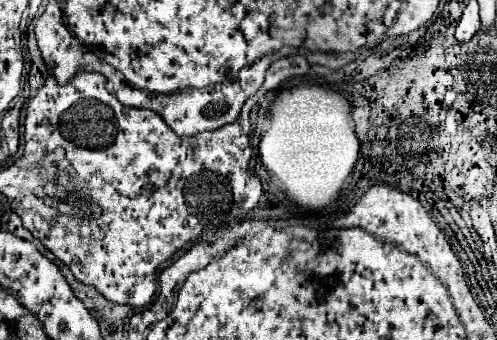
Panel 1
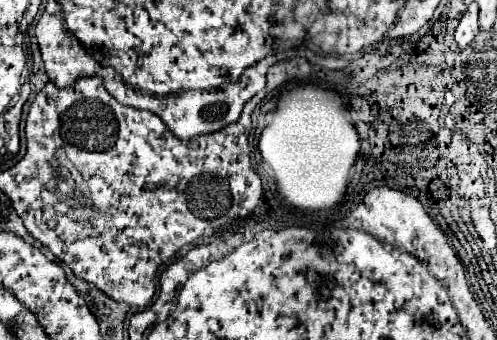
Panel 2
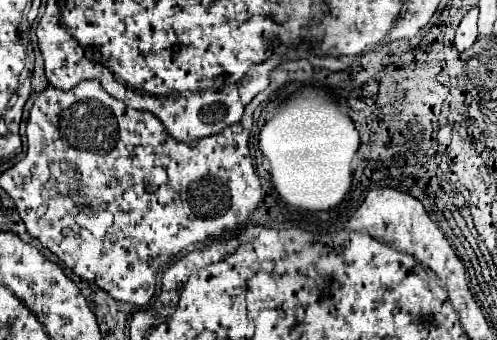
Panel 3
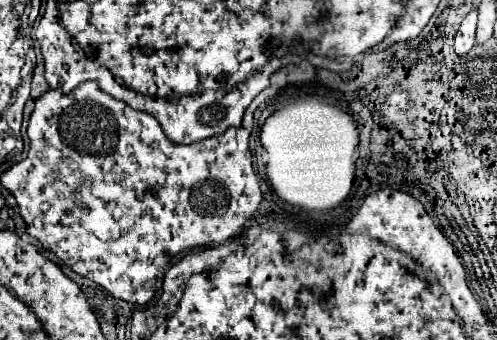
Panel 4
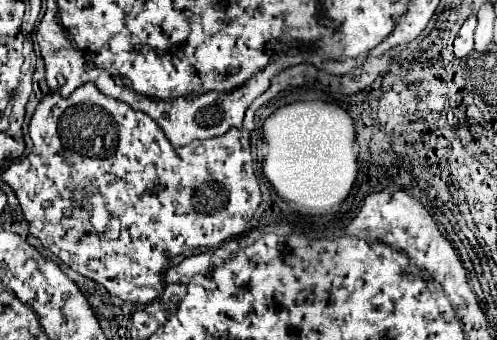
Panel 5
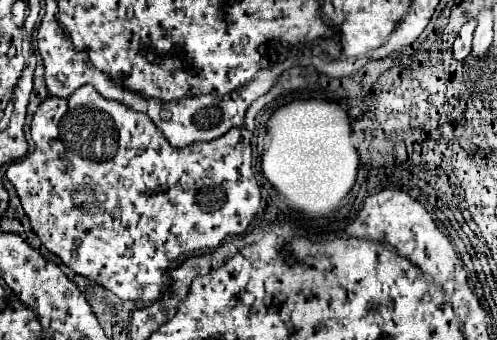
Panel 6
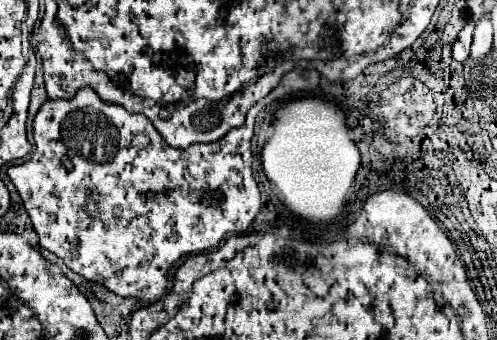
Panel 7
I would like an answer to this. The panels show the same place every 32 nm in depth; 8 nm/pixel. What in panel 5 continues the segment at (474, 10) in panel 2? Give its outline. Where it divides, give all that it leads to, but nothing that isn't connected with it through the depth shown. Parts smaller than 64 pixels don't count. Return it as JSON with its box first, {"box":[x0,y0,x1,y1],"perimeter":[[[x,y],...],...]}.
{"box":[454,16,476,58],"perimeter":[[[470,16],[464,24],[462,24],[462,28],[460,28],[460,32],[458,32],[458,36],[456,36],[456,40],[454,40],[454,54],[456,54],[456,58],[464,58],[464,56],[468,56],[468,52],[472,50],[472,36],[474,36],[474,28],[476,28],[476,16]]]}

